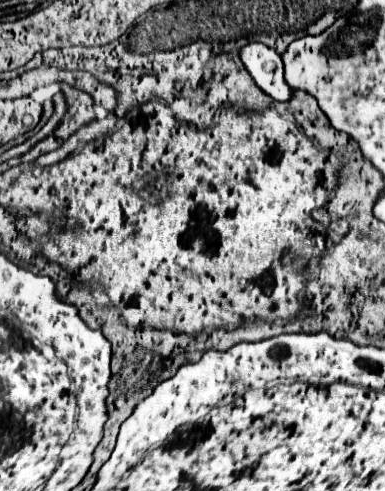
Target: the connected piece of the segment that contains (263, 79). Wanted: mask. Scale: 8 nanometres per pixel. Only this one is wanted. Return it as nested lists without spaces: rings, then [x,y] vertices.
[[[248,43],[240,51],[240,59],[256,85],[270,95],[274,101],[290,101],[292,99],[292,89],[284,81],[284,63],[282,57],[262,45],[262,43]]]

